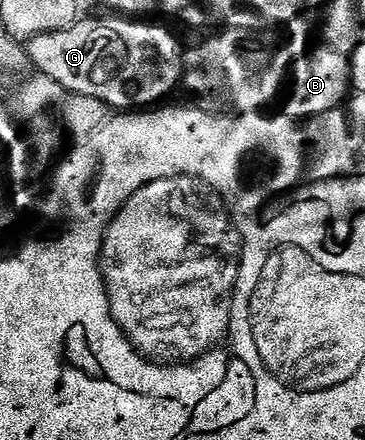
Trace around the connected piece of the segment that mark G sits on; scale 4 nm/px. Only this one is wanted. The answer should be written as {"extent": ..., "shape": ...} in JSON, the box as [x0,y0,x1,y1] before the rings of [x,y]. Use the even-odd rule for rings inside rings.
{"extent":[24,17,184,113],"shape":[[[110,17],[114,19],[86,19],[79,18],[77,23],[73,23],[68,29],[60,29],[56,33],[40,33],[40,37],[32,37],[25,40],[24,55],[35,68],[37,74],[48,77],[52,81],[56,81],[56,85],[60,85],[63,92],[71,95],[83,95],[84,97],[92,97],[96,101],[106,104],[107,108],[117,109],[122,113],[130,113],[135,109],[150,109],[155,105],[161,104],[170,94],[173,93],[184,79],[184,47],[178,44],[178,39],[166,27],[157,27],[154,23],[146,23],[150,21],[135,21],[130,17]]]}

